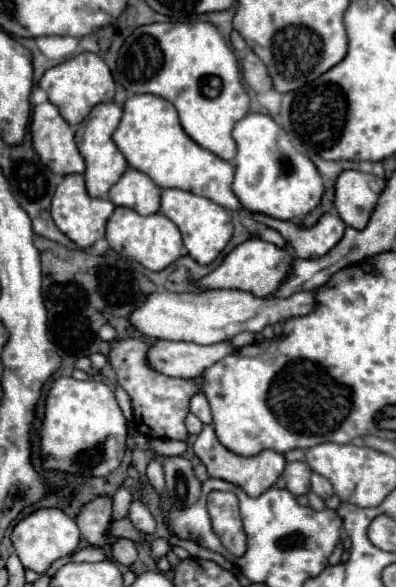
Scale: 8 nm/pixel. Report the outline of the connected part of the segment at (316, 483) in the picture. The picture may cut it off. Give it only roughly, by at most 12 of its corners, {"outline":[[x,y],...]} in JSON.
{"outline":[[319,474],[311,476],[311,490],[323,500],[333,496],[333,486]]}

